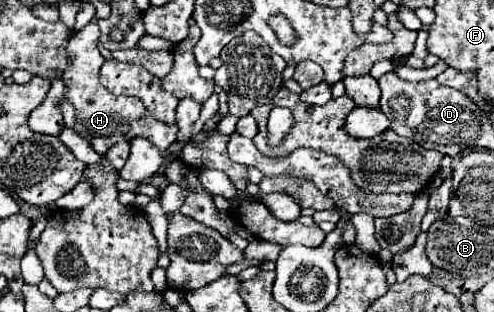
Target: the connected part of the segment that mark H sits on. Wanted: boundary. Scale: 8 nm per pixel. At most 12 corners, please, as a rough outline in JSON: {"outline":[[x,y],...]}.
{"outline":[[92,21],[68,41],[62,81],[74,131],[104,155],[136,137],[166,151],[166,125],[138,98],[98,79],[104,57]]}

